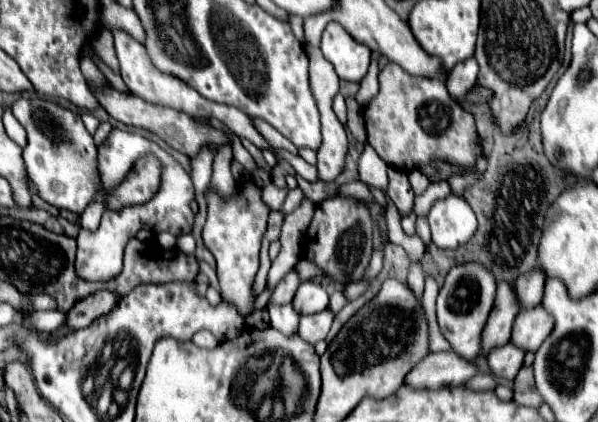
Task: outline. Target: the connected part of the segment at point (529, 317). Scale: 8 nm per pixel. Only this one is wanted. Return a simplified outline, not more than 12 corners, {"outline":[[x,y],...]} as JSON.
{"outline":[[542,305],[522,309],[512,343],[536,351],[550,335],[554,319]]}

